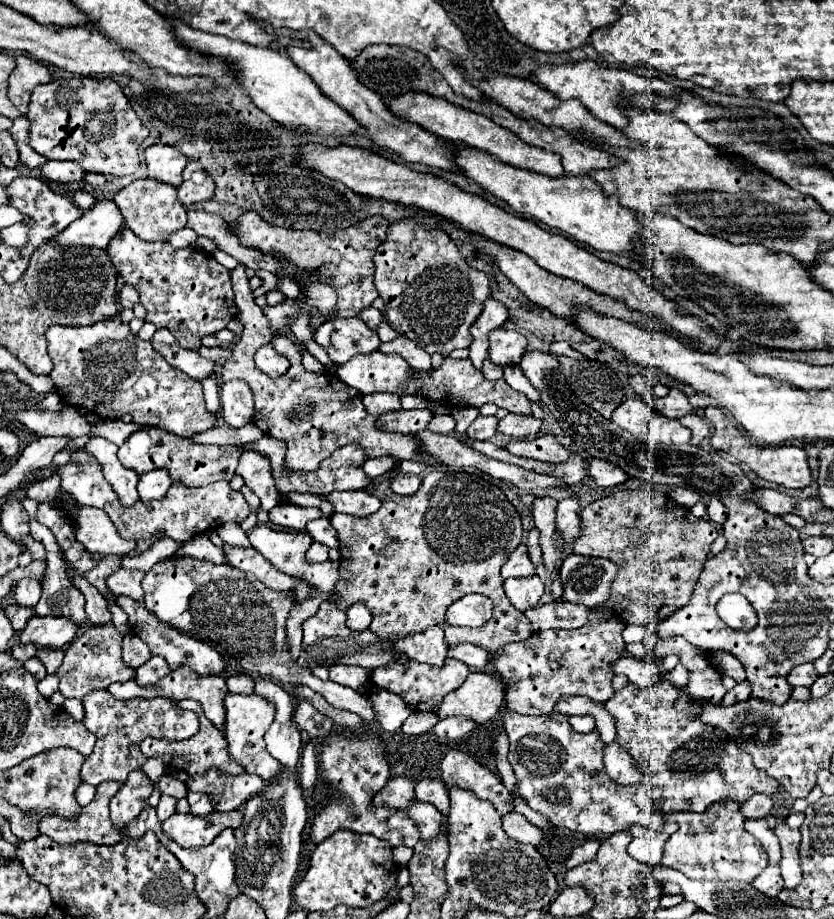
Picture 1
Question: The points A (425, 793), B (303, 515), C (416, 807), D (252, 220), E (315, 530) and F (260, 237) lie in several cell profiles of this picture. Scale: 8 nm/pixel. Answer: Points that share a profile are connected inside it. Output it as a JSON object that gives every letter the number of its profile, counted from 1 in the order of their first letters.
{"A":1,"B":2,"C":3,"D":4,"E":5,"F":4}

